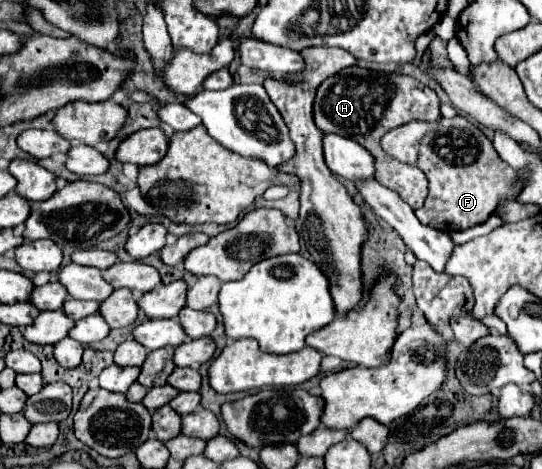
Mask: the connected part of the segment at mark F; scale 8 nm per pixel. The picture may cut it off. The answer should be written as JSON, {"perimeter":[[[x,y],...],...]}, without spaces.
{"perimeter":[[[456,116],[452,120],[440,118],[438,122],[416,122],[416,120],[408,122],[404,126],[398,126],[396,130],[390,130],[388,134],[384,134],[384,138],[380,140],[380,146],[388,156],[392,156],[404,164],[414,164],[426,174],[426,178],[430,182],[428,198],[422,208],[414,210],[414,214],[424,226],[432,226],[436,230],[456,232],[456,230],[466,230],[474,224],[482,224],[494,214],[498,202],[504,196],[520,194],[520,190],[522,190],[522,182],[520,182],[516,170],[512,170],[506,162],[500,162],[500,156],[496,154],[492,142],[466,116]]]}

